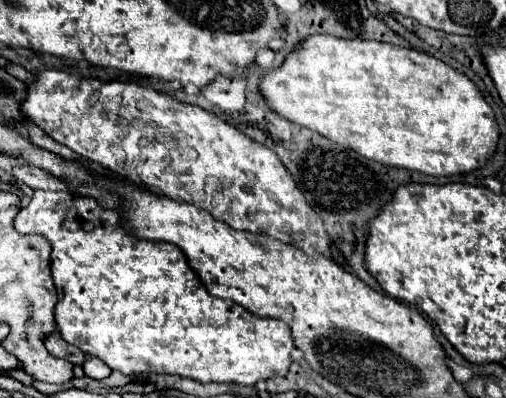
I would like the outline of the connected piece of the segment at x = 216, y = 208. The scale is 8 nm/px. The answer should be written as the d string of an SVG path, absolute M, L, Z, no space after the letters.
M44 70L36 78L36 84L28 86L28 96L22 106L24 114L56 142L68 146L76 154L86 156L134 182L142 182L174 200L194 204L236 230L272 236L284 244L300 248L308 256L330 254L332 236L328 234L324 220L304 200L304 194L280 158L270 148L250 140L234 126L222 122L218 116L198 106L178 102L170 94L138 86L136 82L100 82L66 74L62 70Z

